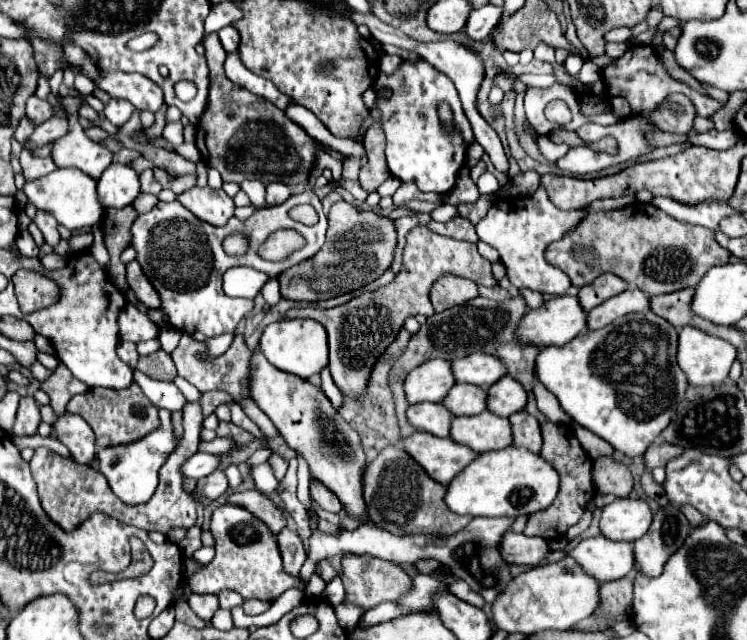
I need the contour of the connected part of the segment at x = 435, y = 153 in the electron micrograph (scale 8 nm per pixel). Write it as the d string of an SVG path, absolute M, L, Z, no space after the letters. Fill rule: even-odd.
M405 60L395 74L381 76L375 82L375 90L379 90L381 84L393 88L391 100L379 102L383 114L383 132L387 136L385 156L391 176L399 178L401 182L415 182L421 192L447 194L453 188L457 172L463 166L467 140L473 138L469 120L459 108L459 94L455 90L455 84L425 60ZM439 102L447 102L453 108L453 132L445 132L437 118Z

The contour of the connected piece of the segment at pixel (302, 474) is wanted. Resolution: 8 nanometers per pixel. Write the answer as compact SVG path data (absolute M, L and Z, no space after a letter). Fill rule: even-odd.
M299 454L297 455L298 460L298 487L297 487L297 496L303 505L305 506L306 511L313 510L311 497L309 493L310 485L310 474L307 462L304 458L301 458Z

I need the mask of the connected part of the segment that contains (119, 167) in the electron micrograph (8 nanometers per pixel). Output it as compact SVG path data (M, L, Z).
M111 164L97 180L97 200L103 208L125 208L139 192L139 176L125 164Z

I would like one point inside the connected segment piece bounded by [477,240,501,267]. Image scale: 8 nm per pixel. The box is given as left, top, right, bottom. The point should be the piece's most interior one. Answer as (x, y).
(485, 250)

